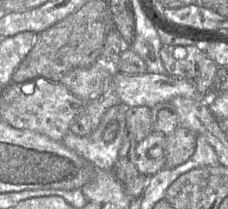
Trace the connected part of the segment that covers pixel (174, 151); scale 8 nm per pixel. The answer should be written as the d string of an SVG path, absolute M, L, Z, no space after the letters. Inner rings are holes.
M180 125L167 135L165 168L173 169L185 163L196 150L196 138L197 134Z

